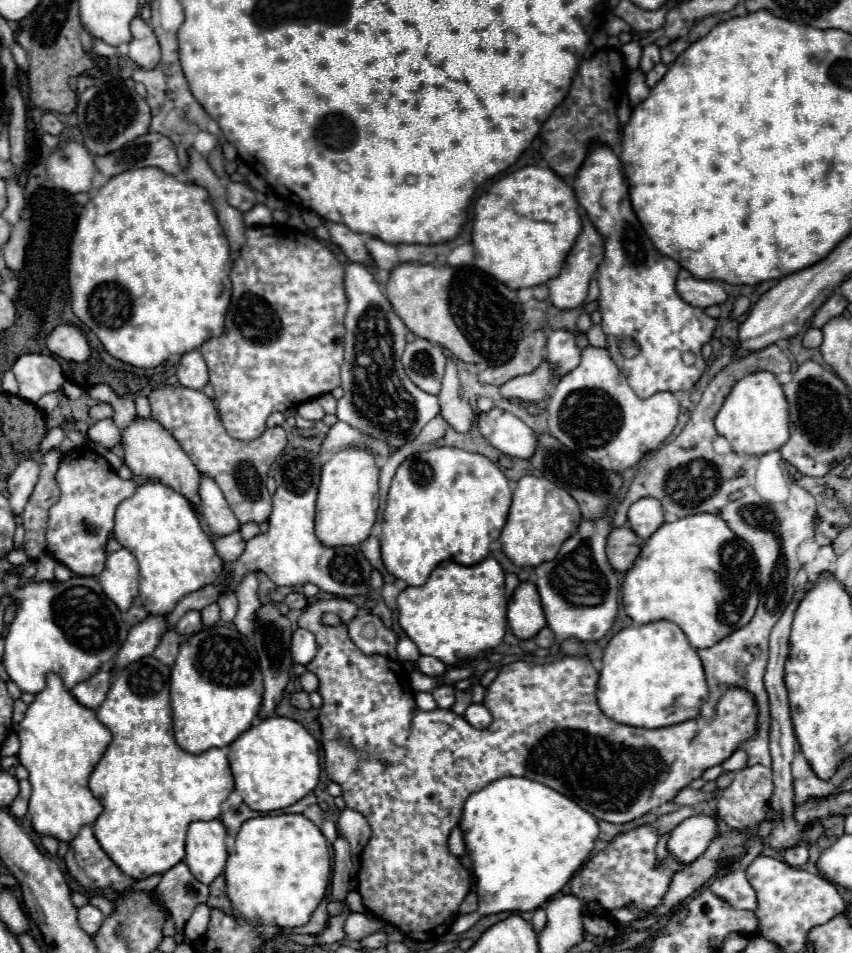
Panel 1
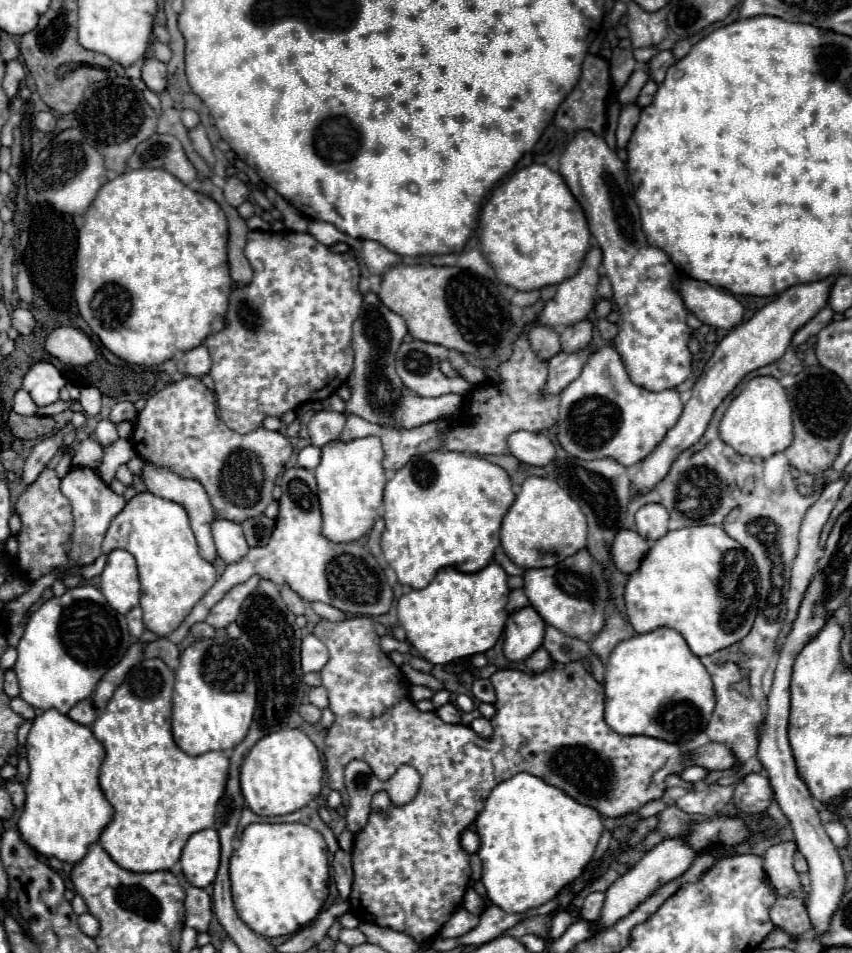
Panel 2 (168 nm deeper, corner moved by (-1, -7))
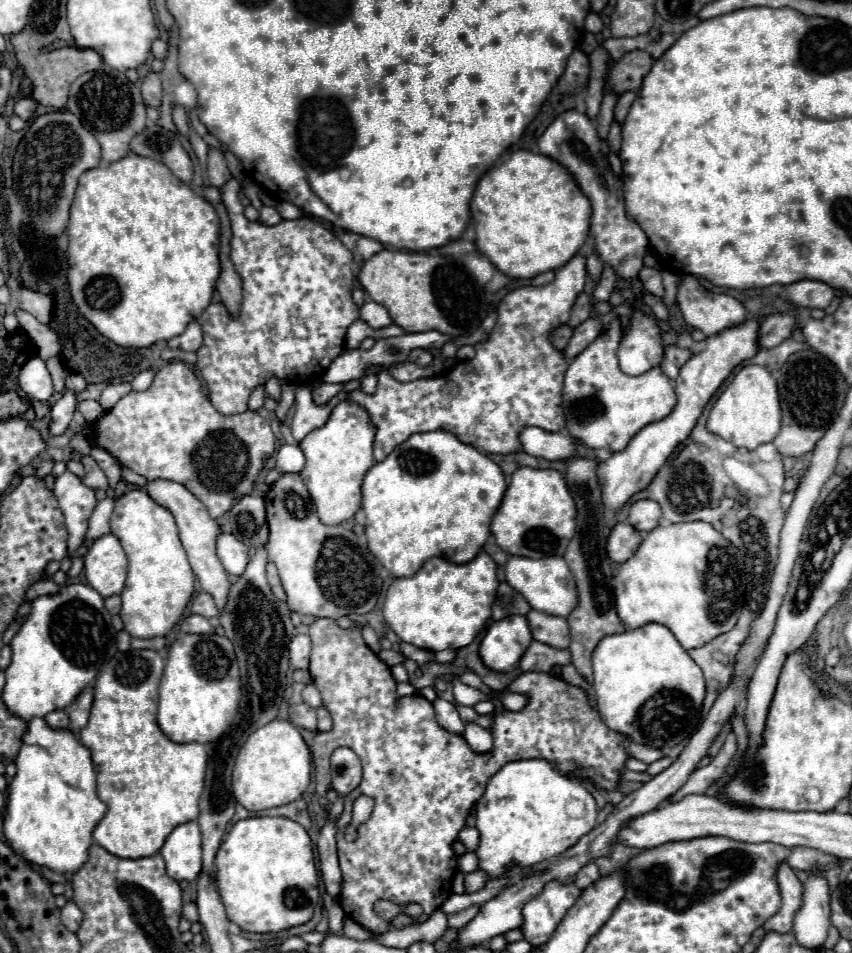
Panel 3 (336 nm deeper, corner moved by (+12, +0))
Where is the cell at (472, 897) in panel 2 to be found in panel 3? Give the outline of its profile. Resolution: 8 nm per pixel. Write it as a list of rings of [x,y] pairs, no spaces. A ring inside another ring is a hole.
[[[474,870],[474,872],[466,874],[466,880],[464,880],[466,890],[468,890],[468,892],[478,892],[480,888],[484,888],[486,878],[488,878],[488,874],[486,874],[484,870]]]

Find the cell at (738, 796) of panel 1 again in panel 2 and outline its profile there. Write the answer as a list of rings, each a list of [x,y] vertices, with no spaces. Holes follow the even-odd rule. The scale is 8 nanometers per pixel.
[[[749,773],[743,777],[733,793],[733,805],[745,815],[763,815],[773,799],[769,777],[763,773]]]

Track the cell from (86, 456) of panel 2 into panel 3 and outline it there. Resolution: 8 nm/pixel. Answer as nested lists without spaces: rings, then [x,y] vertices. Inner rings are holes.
[[[84,456],[82,464],[84,464],[84,476],[80,478],[82,484],[86,484],[92,490],[106,490],[108,488],[108,480],[106,480],[104,472],[98,468],[98,464],[90,456]]]

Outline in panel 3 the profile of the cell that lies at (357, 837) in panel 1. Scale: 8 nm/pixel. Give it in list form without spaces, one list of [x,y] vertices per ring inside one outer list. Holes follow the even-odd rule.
[[[336,748],[330,756],[332,764],[332,788],[340,794],[346,796],[360,784],[362,780],[362,766],[360,758],[350,750],[350,748]]]

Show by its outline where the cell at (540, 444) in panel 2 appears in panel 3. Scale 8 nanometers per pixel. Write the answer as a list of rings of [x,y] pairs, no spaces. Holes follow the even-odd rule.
[[[524,428],[520,432],[524,452],[544,460],[568,460],[576,454],[578,440],[564,432],[548,432],[542,428]]]

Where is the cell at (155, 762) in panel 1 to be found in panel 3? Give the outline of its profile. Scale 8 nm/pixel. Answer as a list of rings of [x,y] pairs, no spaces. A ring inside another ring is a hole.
[[[156,650],[118,652],[98,674],[94,682],[94,704],[90,720],[80,732],[80,742],[92,752],[92,762],[98,776],[98,798],[108,806],[108,812],[94,828],[94,842],[120,858],[144,858],[156,854],[166,836],[178,824],[198,818],[198,800],[204,788],[206,748],[204,744],[176,744],[168,740],[156,724],[158,684],[164,672],[164,660]]]

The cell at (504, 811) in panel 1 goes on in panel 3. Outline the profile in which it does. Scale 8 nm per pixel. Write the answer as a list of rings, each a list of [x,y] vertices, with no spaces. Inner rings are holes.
[[[542,758],[508,762],[492,776],[484,796],[476,804],[476,828],[480,832],[476,854],[480,858],[480,868],[488,874],[488,882],[474,894],[453,893],[442,905],[442,911],[454,914],[472,904],[492,900],[510,884],[506,870],[512,862],[532,868],[534,864],[562,854],[596,826],[596,816],[598,806],[586,786],[580,780],[562,774],[552,762]]]

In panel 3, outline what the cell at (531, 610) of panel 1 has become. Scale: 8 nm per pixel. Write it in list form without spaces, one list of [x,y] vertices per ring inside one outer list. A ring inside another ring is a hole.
[[[508,616],[494,622],[480,644],[480,658],[494,672],[510,672],[518,666],[522,654],[532,642],[524,616]]]

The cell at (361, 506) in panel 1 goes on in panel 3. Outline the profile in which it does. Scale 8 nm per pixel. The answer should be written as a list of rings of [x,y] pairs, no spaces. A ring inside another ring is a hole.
[[[342,400],[338,402],[324,426],[314,428],[300,440],[300,448],[306,456],[306,466],[300,476],[306,482],[306,488],[318,508],[318,516],[324,524],[340,524],[350,520],[362,504],[360,484],[364,474],[374,464],[372,442],[376,426],[370,420],[370,414],[356,402]]]

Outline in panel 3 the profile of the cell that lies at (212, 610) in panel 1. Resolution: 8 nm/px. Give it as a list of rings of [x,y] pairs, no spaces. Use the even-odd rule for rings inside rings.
[[[200,592],[200,594],[192,600],[192,612],[194,612],[194,614],[200,614],[200,616],[204,616],[204,618],[218,616],[218,608],[216,608],[212,596],[208,596],[206,592]]]

